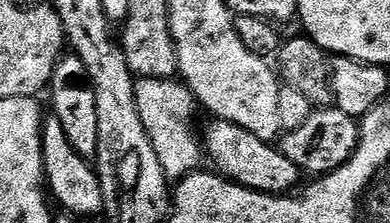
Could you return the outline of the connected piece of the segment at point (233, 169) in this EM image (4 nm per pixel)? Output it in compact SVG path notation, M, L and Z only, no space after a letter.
M215 118L210 122L212 124L207 128L207 140L205 136L205 156L208 161L212 160L215 163L213 168L218 175L233 184L270 196L286 196L300 187L299 168L293 166L293 162L289 162L289 158L285 158L285 154L278 147L256 138L228 120Z

